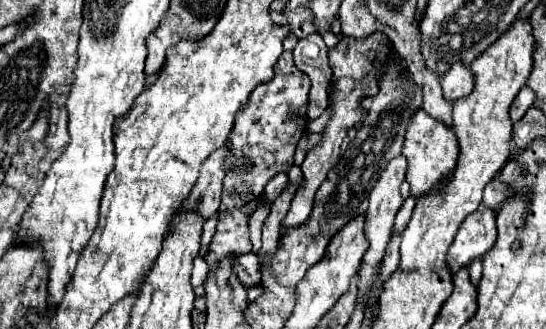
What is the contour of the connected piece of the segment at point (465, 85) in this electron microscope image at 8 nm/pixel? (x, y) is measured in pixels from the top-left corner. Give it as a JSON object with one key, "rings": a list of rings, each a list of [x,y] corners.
{"rings":[[[458,59],[442,75],[440,83],[442,83],[442,89],[444,89],[446,101],[454,103],[456,99],[472,93],[472,89],[474,89],[474,73],[472,73],[472,69],[470,69],[468,63],[464,63],[464,61]]]}

